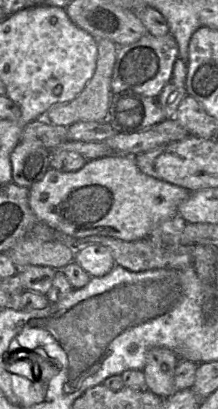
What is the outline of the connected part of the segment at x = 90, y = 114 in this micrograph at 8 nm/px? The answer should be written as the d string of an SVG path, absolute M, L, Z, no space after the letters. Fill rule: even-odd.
M98 39L96 44L97 61L92 78L88 81L82 92L72 101L60 106L54 106L48 110L43 117L43 120L47 123L69 127L78 122L102 122L107 119L111 97L110 81L118 46L108 39Z

